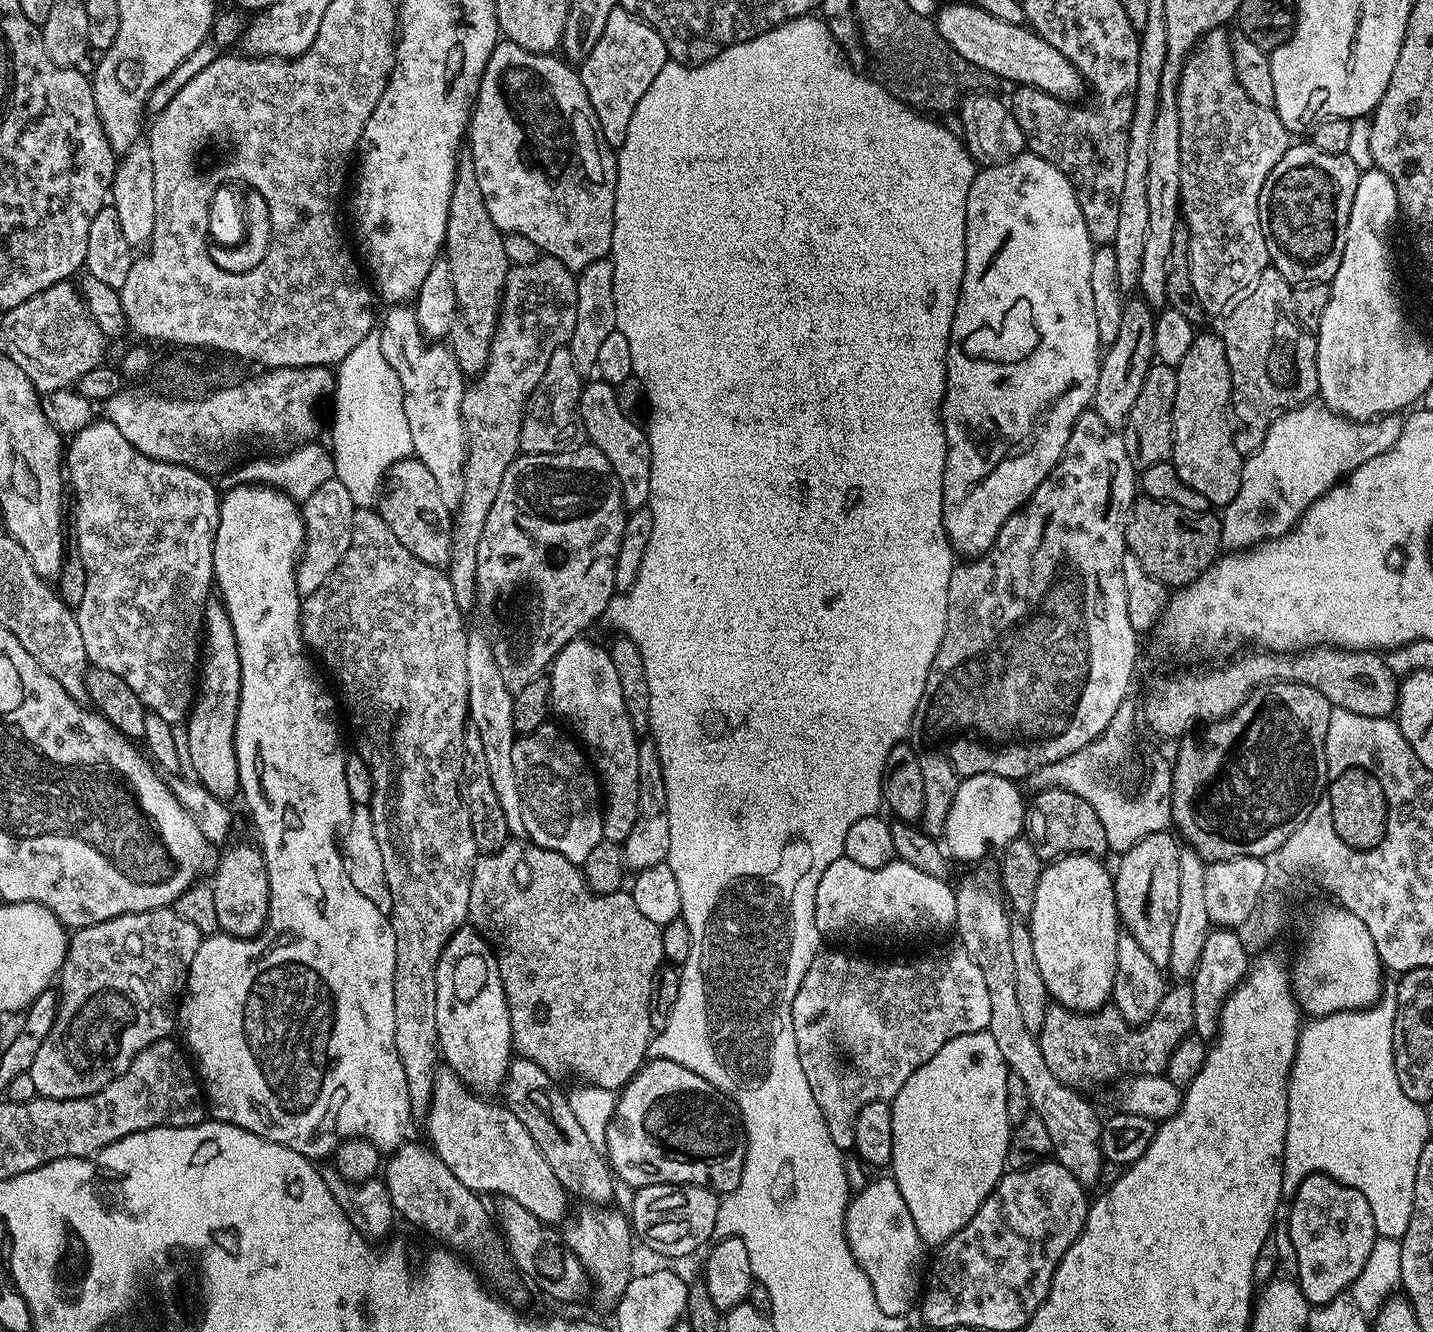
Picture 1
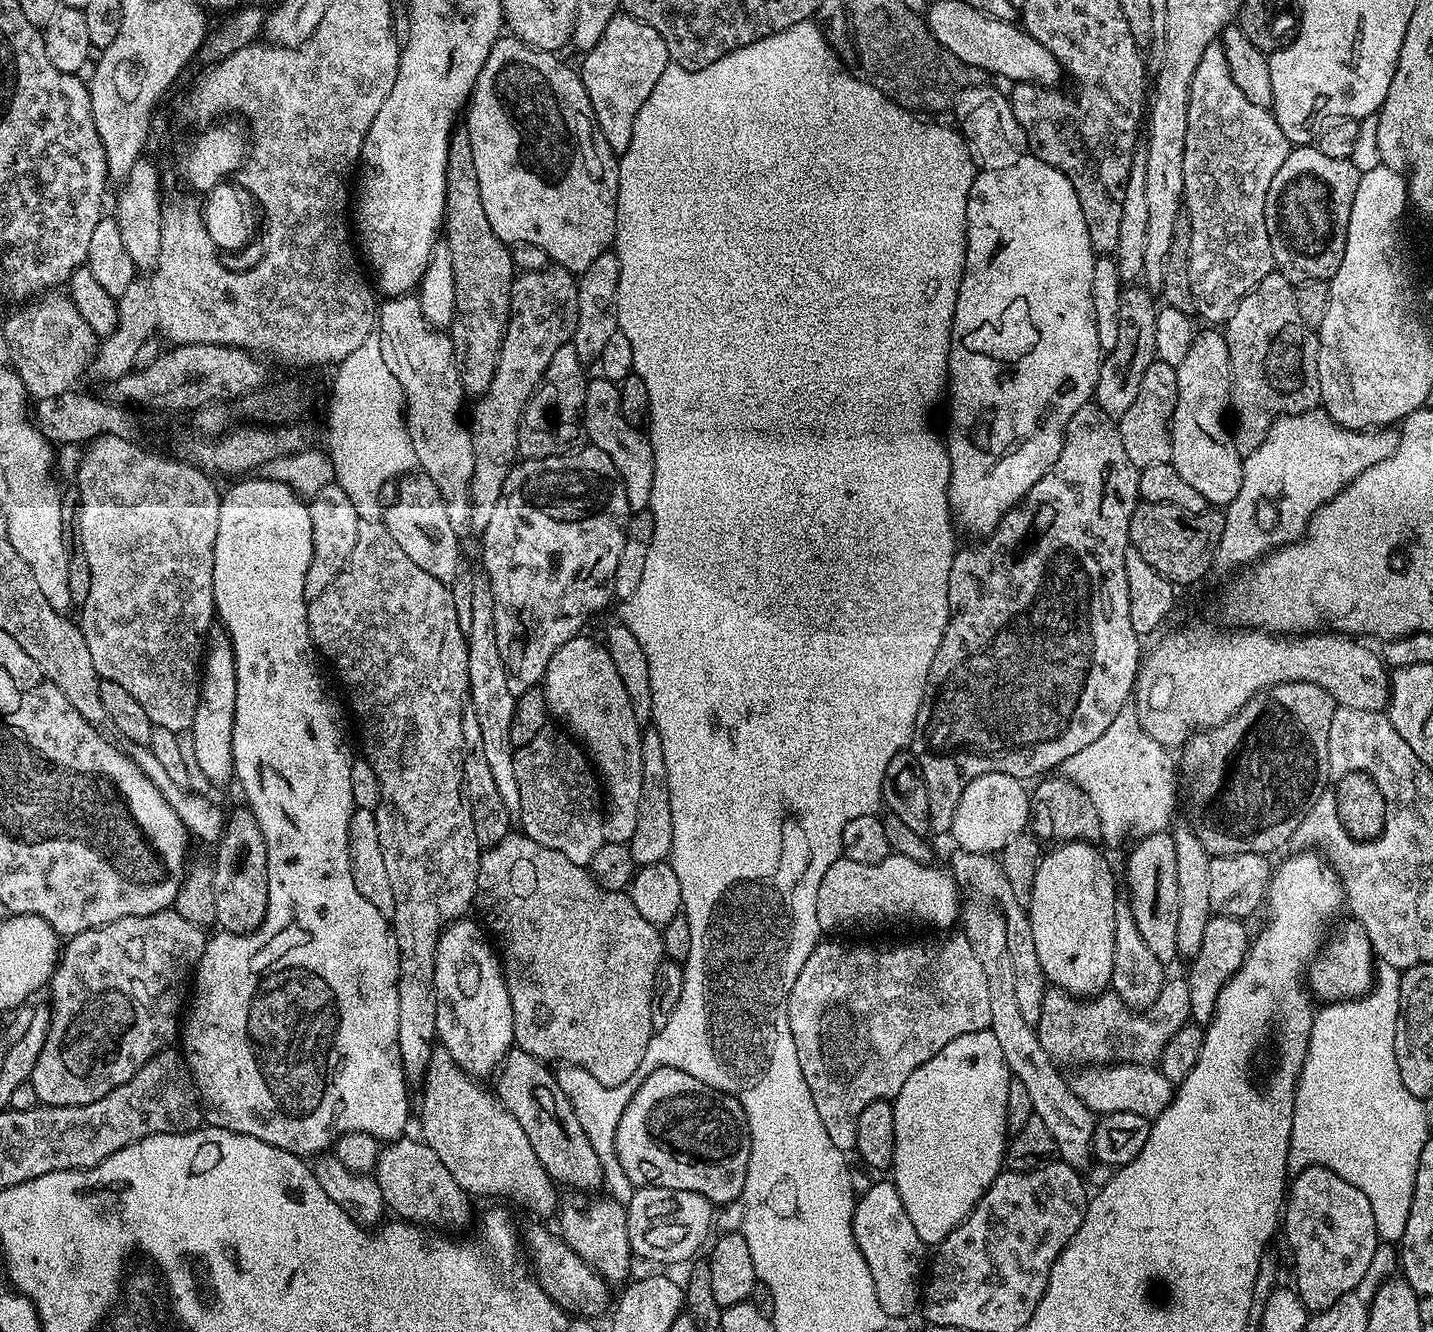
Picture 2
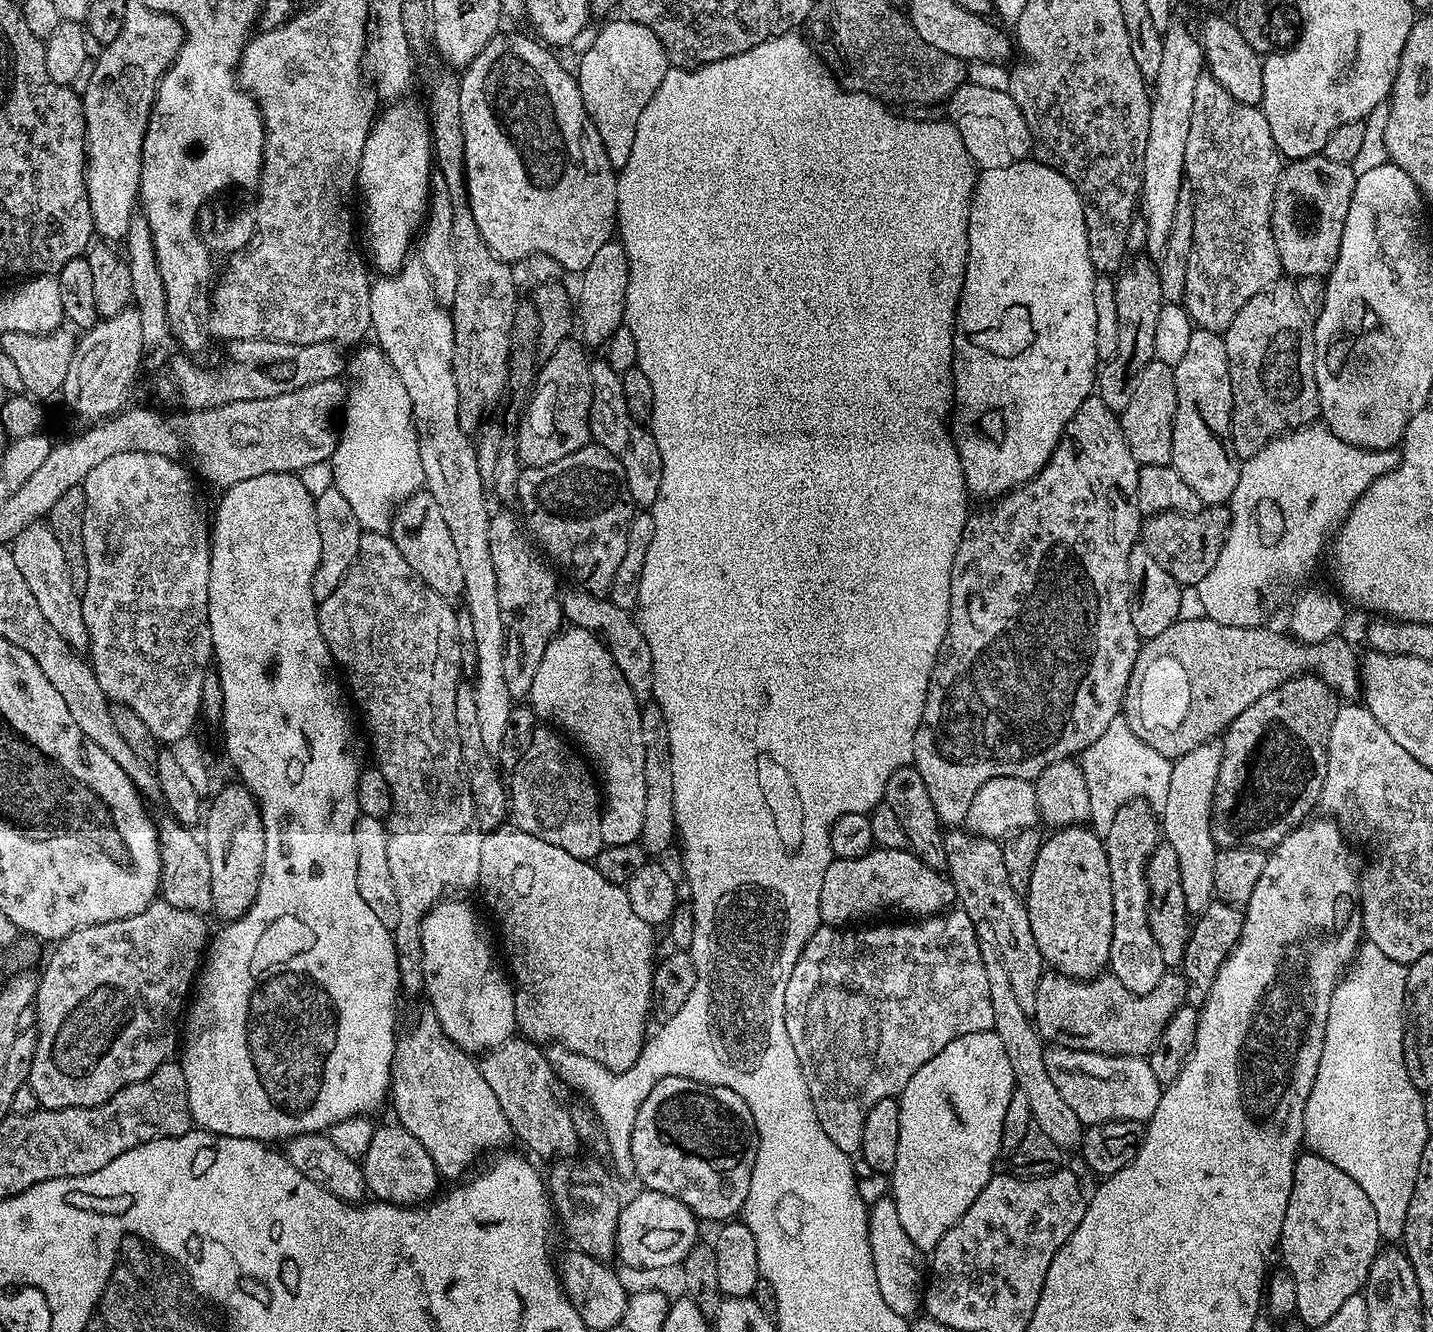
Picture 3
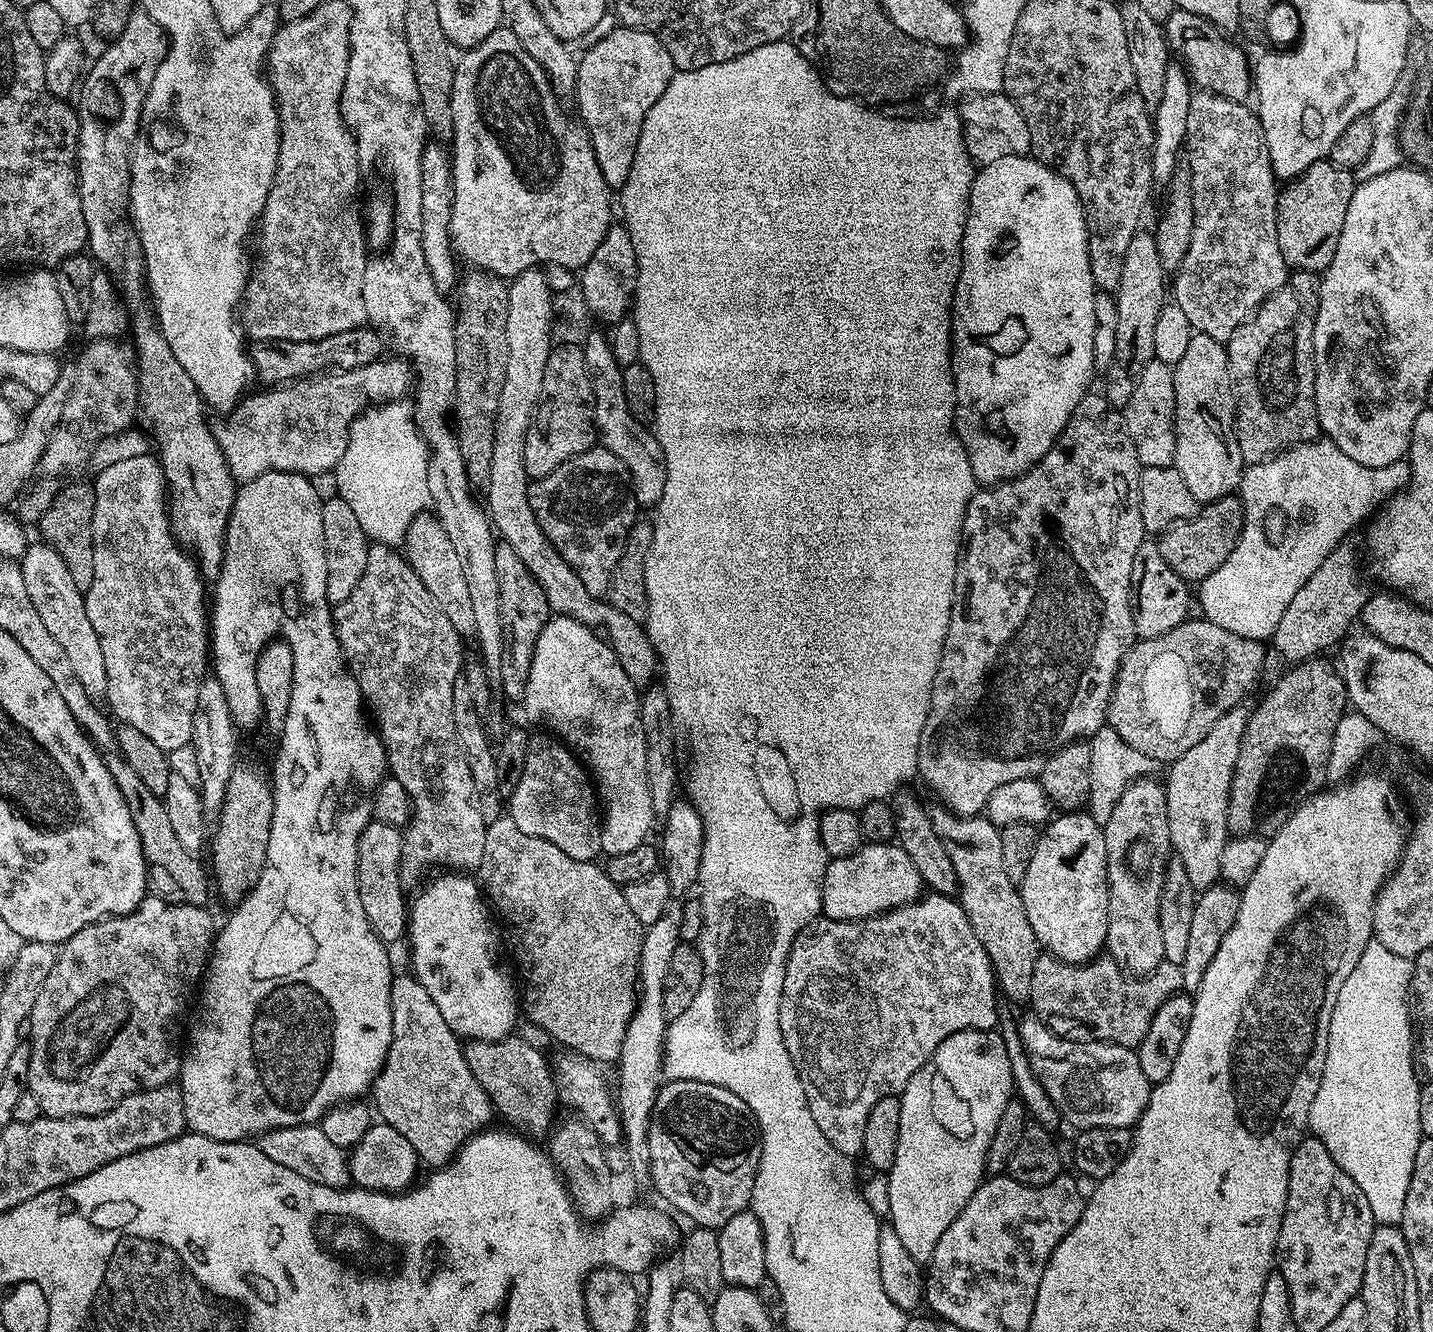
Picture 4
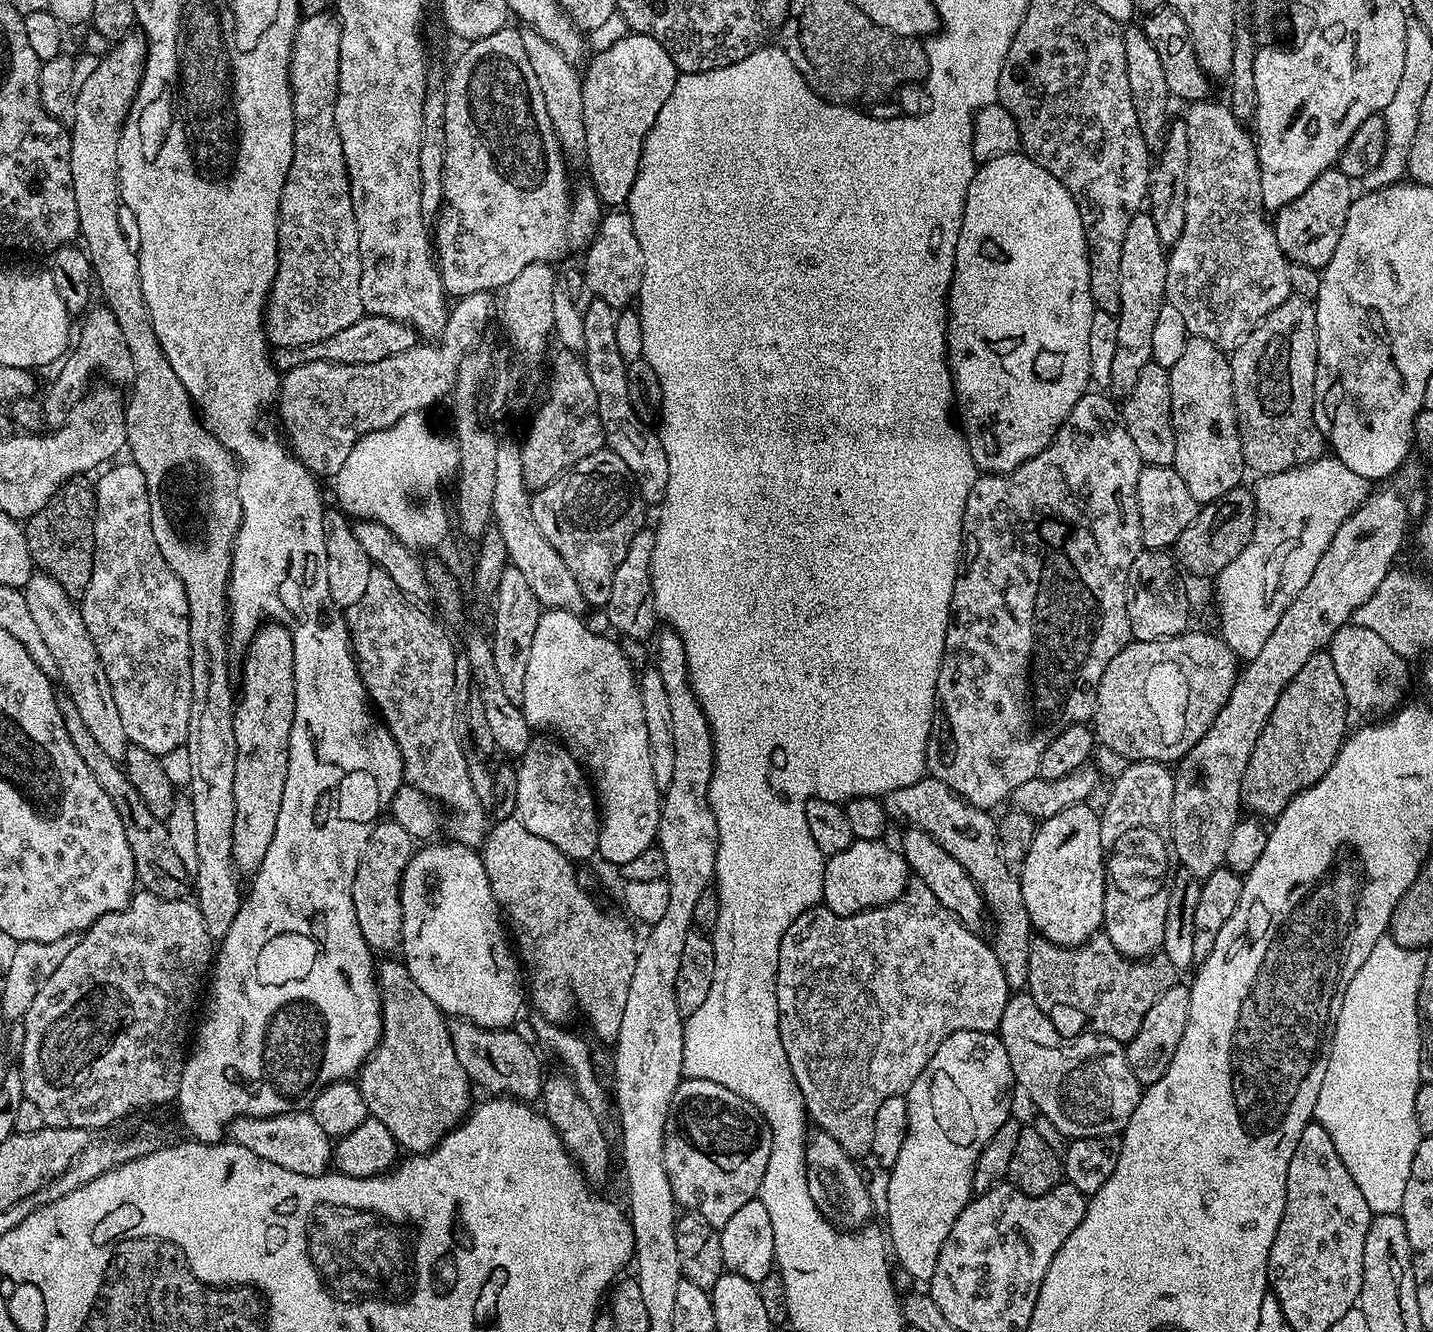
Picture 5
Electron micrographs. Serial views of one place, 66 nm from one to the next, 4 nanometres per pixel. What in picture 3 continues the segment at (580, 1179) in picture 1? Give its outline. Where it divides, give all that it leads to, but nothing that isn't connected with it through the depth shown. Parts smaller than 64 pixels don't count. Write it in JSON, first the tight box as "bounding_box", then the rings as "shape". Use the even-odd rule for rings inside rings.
{"bounding_box":[478,1038,580,1158],"shape":[[[527,1038],[507,1040],[505,1044],[483,1053],[478,1063],[482,1078],[486,1078],[490,1090],[494,1090],[494,1098],[498,1098],[498,1106],[502,1106],[502,1114],[506,1114],[510,1122],[513,1137],[521,1140],[533,1157],[572,1158],[577,1155],[580,1136],[564,1097],[566,1089],[554,1074],[550,1062],[546,1062],[543,1051],[533,1041]]]}

